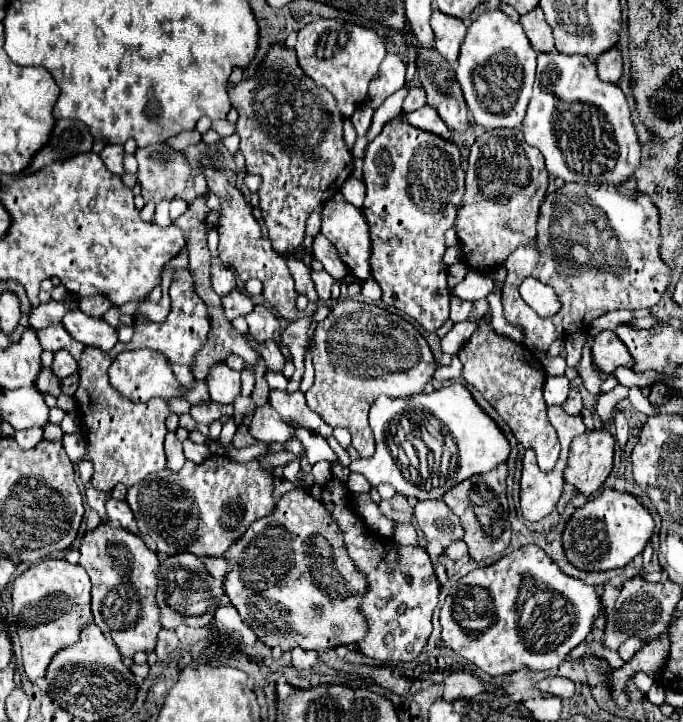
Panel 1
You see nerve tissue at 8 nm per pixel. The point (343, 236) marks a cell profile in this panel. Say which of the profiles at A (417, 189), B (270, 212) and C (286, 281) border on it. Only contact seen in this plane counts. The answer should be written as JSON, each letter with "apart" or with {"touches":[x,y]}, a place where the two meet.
{"A":{"touches":[370,241]},"B":{"touches":[329,198]},"C":"apart"}

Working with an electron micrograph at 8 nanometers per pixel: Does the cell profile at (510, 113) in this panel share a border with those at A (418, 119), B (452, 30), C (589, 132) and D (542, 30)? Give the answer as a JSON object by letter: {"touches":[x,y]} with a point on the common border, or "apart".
{"A":"apart","B":{"touches":[461,44]},"C":{"touches":[531,89]},"D":{"touches":[527,37]}}

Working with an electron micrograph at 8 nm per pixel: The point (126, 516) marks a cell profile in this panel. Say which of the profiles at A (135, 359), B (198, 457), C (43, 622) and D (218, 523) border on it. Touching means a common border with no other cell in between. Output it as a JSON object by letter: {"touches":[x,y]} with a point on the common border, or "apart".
{"A":"apart","B":"apart","C":"apart","D":{"touches":[130,508]}}

